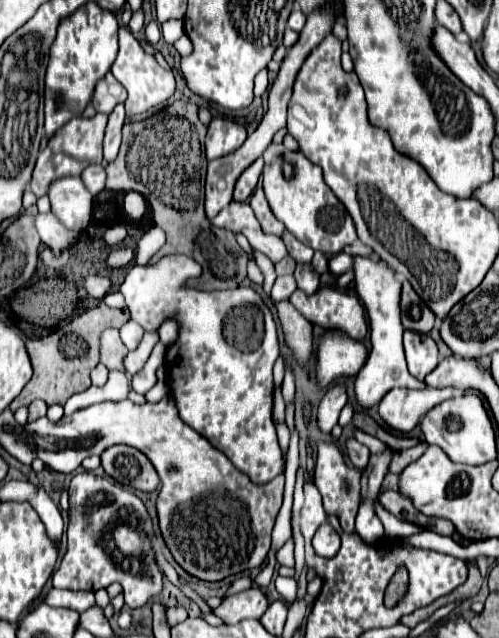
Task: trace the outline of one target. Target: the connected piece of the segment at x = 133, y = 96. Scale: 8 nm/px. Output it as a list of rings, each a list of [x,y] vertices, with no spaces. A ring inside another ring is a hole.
[[[120,26],[118,32],[120,38],[120,52],[116,56],[116,62],[112,64],[112,74],[120,80],[120,84],[126,88],[127,98],[125,104],[127,118],[132,118],[137,114],[141,114],[144,110],[156,106],[156,104],[164,104],[172,94],[174,94],[174,76],[172,72],[164,70],[154,56],[146,54],[142,44],[134,38],[134,34]]]

